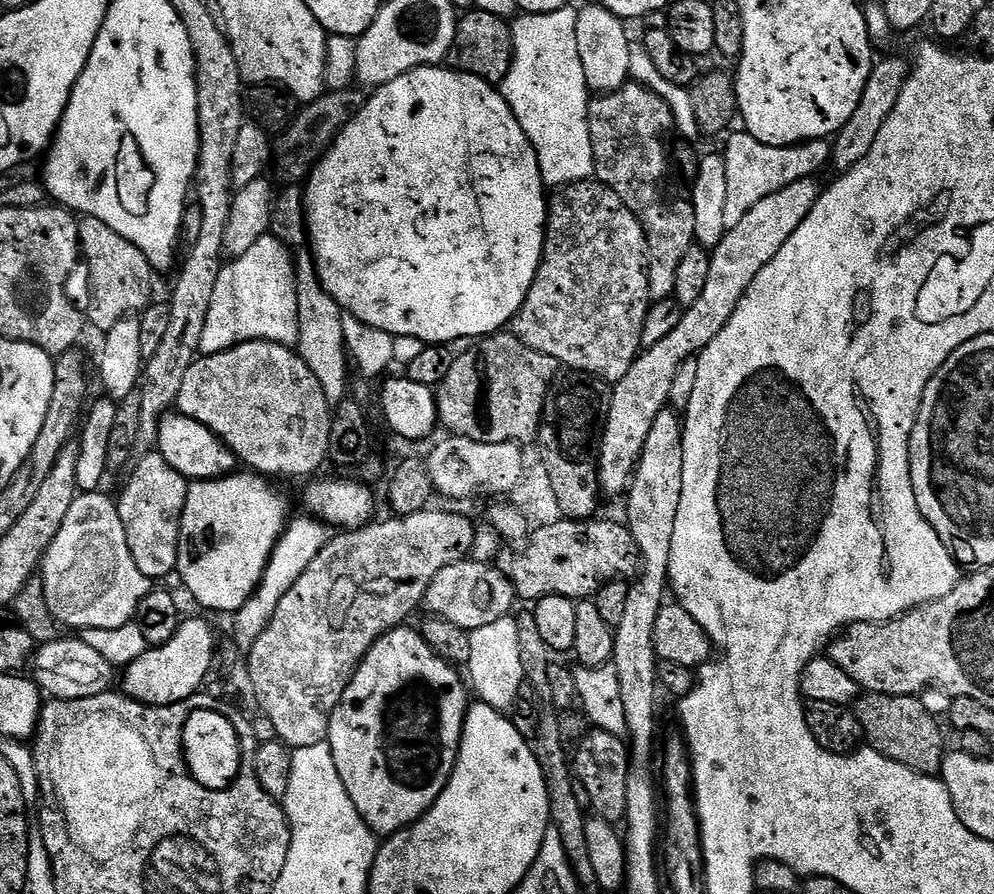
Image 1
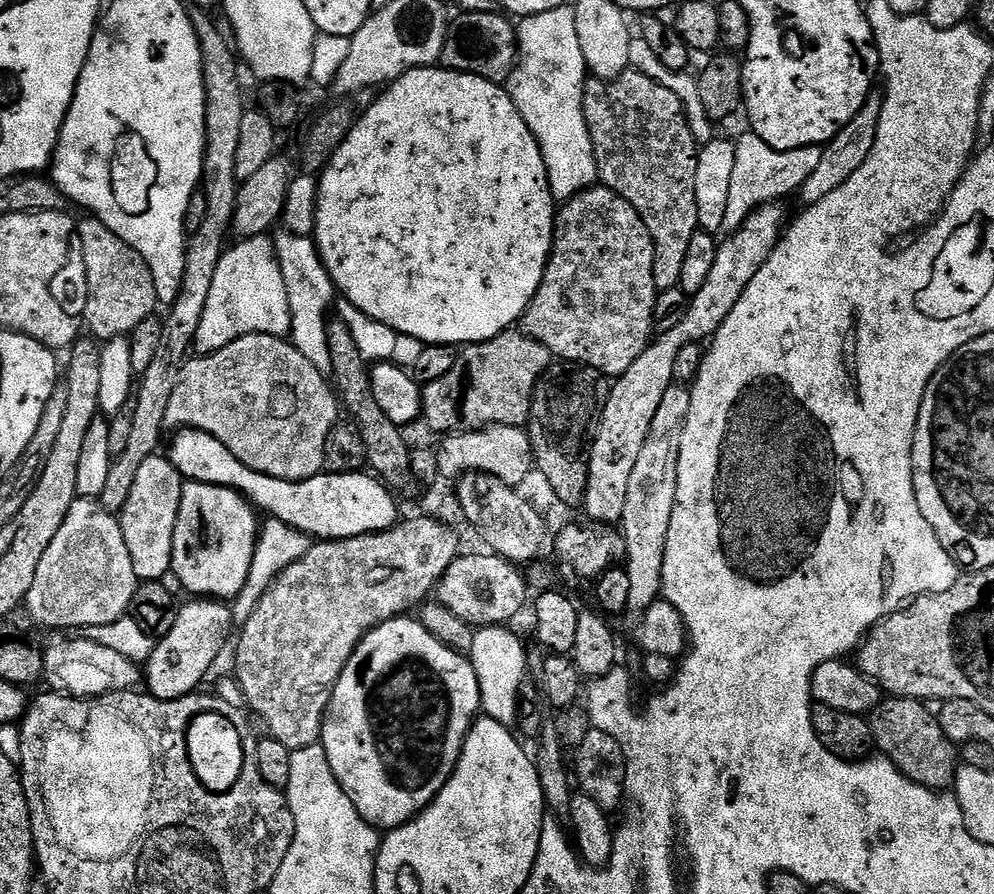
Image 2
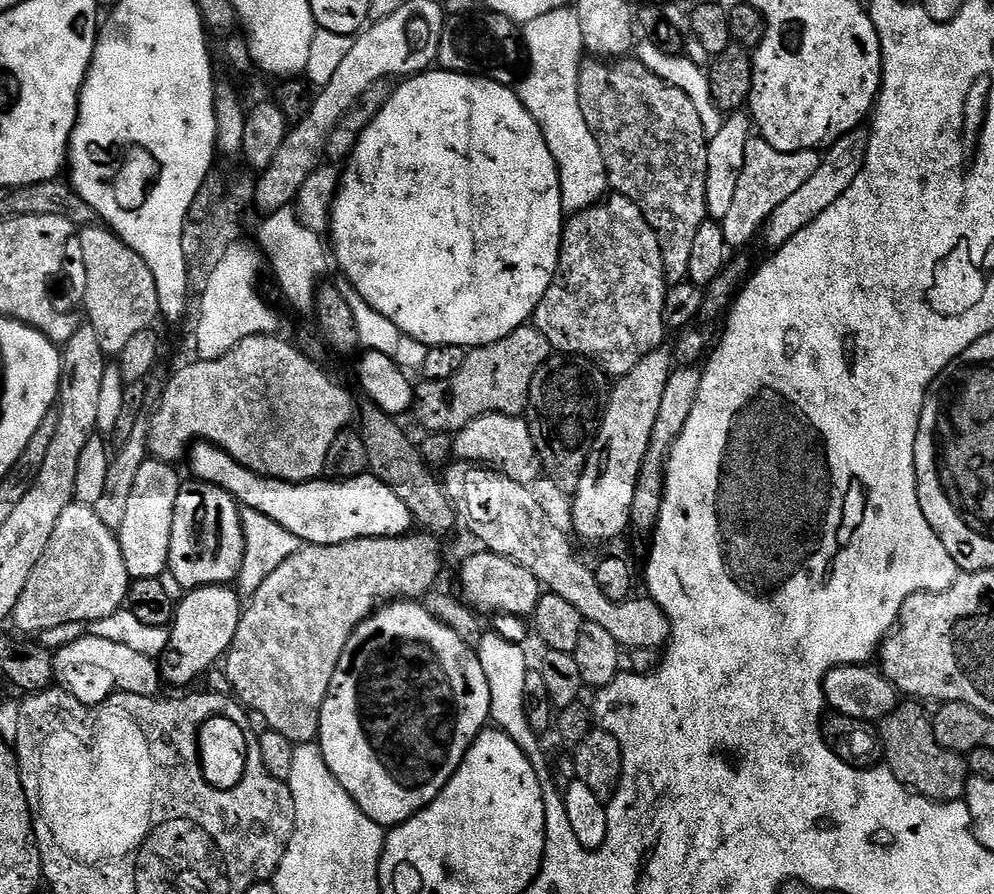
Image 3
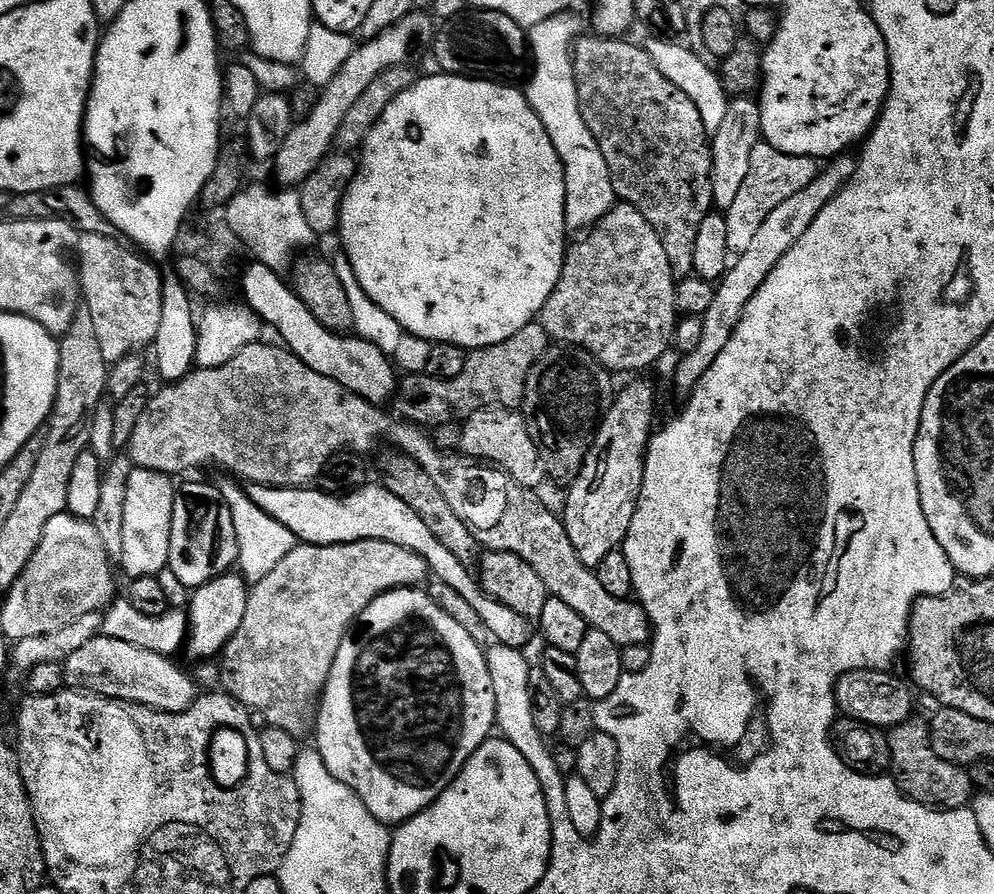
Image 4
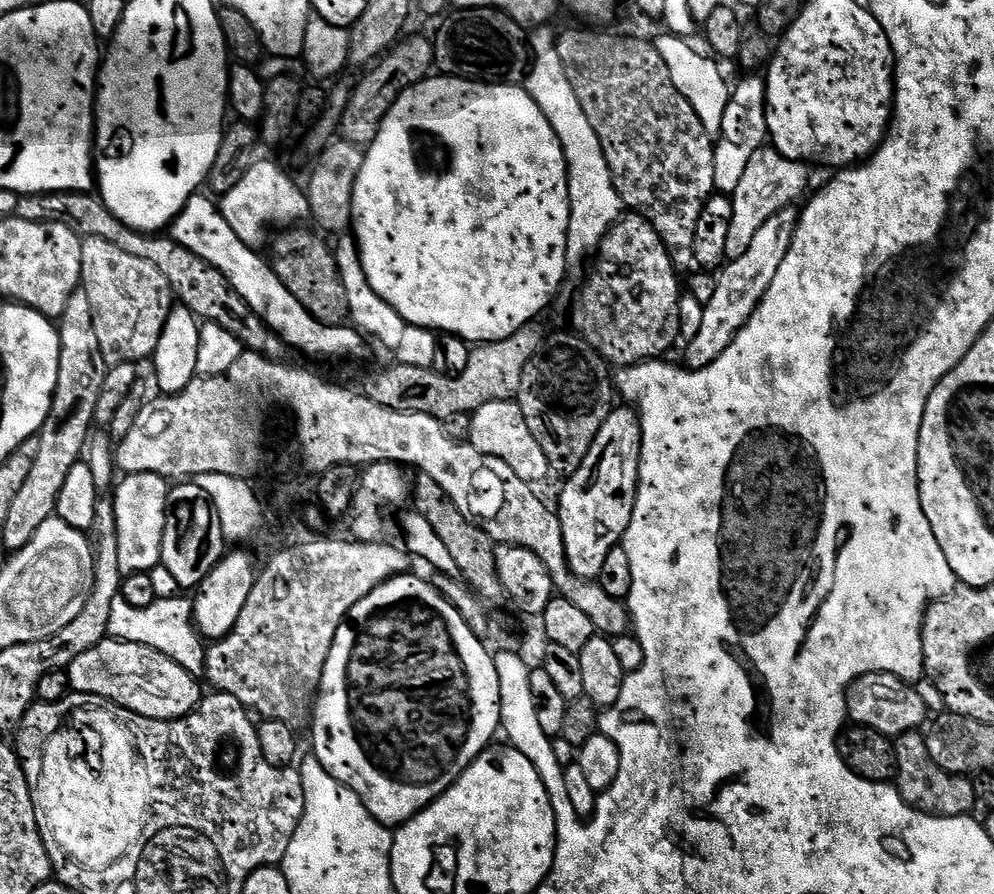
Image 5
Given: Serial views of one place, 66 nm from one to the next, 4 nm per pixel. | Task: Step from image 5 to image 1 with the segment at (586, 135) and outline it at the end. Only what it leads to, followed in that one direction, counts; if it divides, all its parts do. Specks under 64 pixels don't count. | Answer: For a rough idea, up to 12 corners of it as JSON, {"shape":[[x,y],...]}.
{"shape":[[577,9],[517,15],[502,91],[548,190],[596,175]]}

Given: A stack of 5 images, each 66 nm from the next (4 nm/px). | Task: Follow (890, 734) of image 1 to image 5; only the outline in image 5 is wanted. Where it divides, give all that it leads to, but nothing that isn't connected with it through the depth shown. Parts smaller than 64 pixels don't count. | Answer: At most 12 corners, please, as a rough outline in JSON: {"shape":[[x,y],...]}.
{"shape":[[923,731],[895,737],[894,786],[918,812],[966,816],[967,775],[930,758]]}

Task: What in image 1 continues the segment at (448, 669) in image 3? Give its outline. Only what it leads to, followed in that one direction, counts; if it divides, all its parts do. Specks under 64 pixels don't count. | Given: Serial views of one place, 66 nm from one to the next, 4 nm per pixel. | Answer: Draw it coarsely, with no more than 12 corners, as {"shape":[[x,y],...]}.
{"shape":[[415,627],[364,655],[328,723],[377,834],[452,776],[469,689]]}

